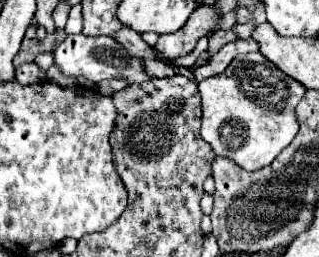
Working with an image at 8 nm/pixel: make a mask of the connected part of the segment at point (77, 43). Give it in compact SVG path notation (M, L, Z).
M67 35L67 39L63 43L57 45L57 49L53 51L55 55L55 63L63 75L67 77L83 77L87 81L93 83L101 83L105 79L127 79L131 83L143 83L147 81L147 75L143 75L141 67L139 67L139 59L131 57L113 37L89 37L89 35Z

